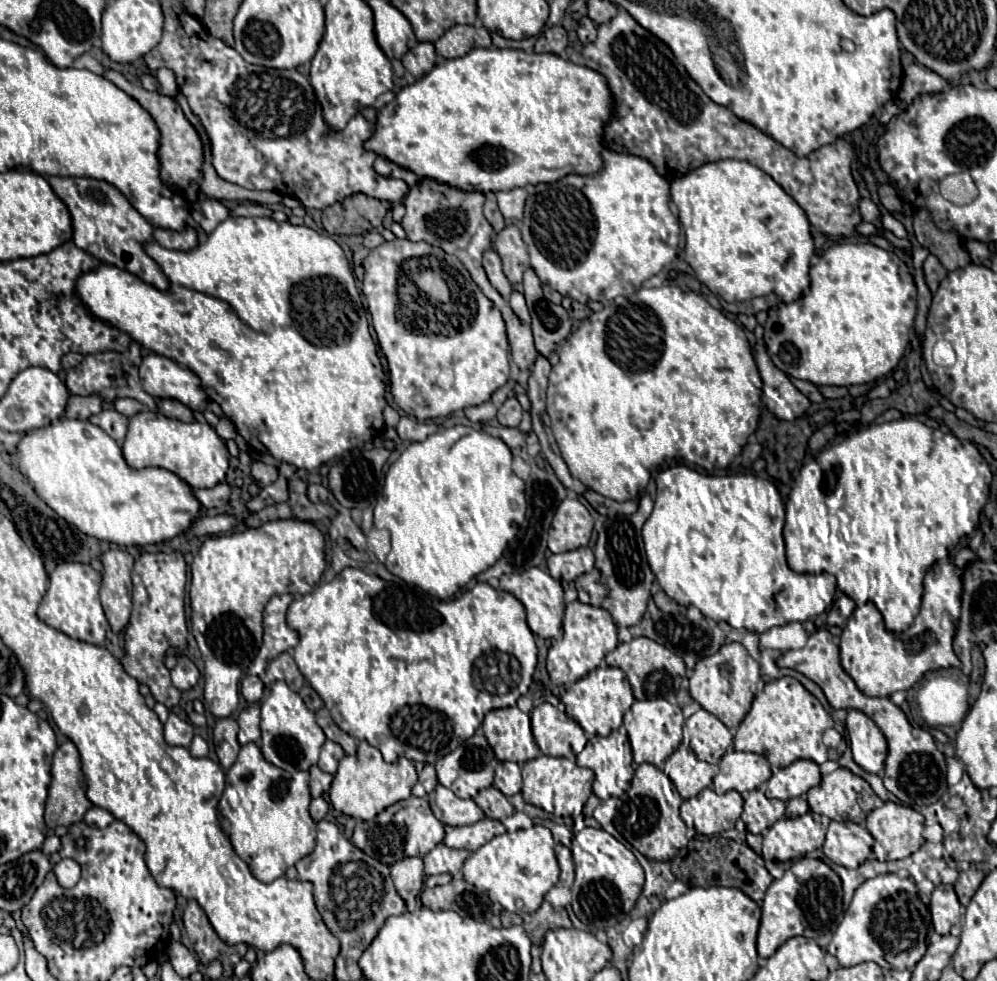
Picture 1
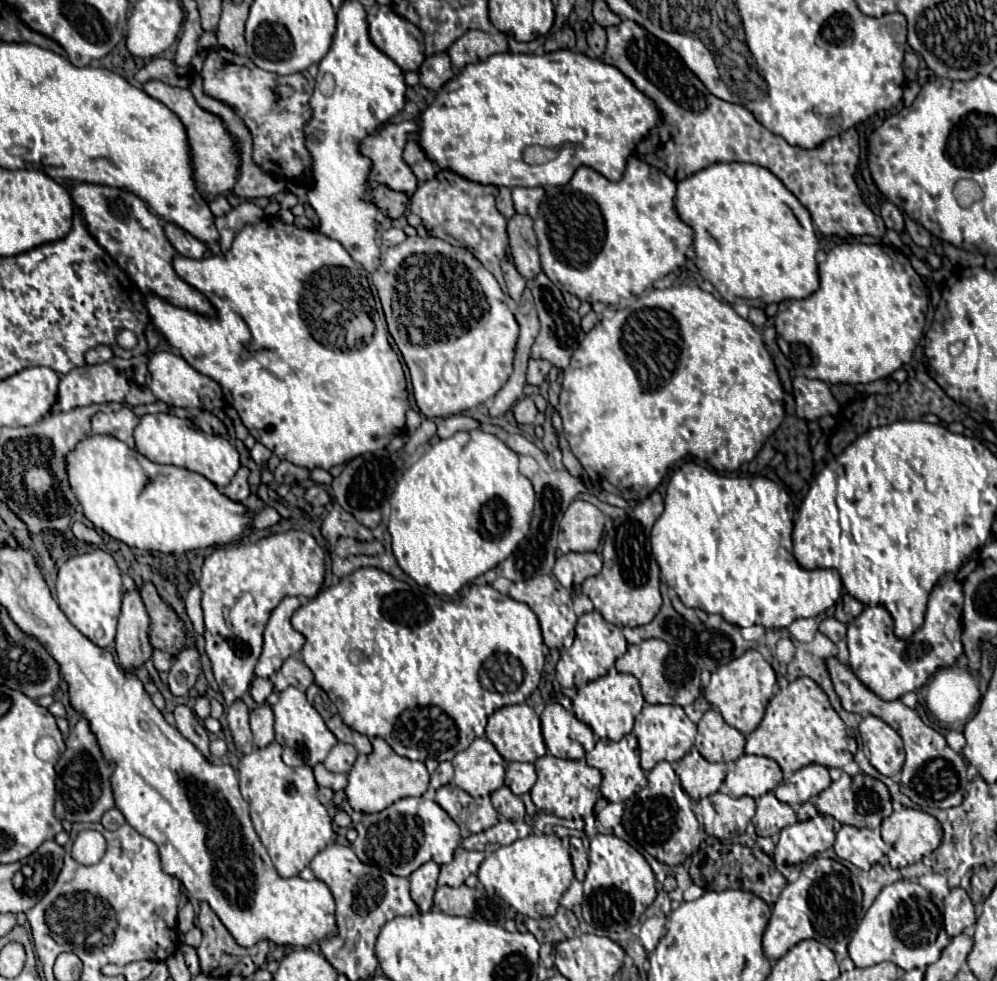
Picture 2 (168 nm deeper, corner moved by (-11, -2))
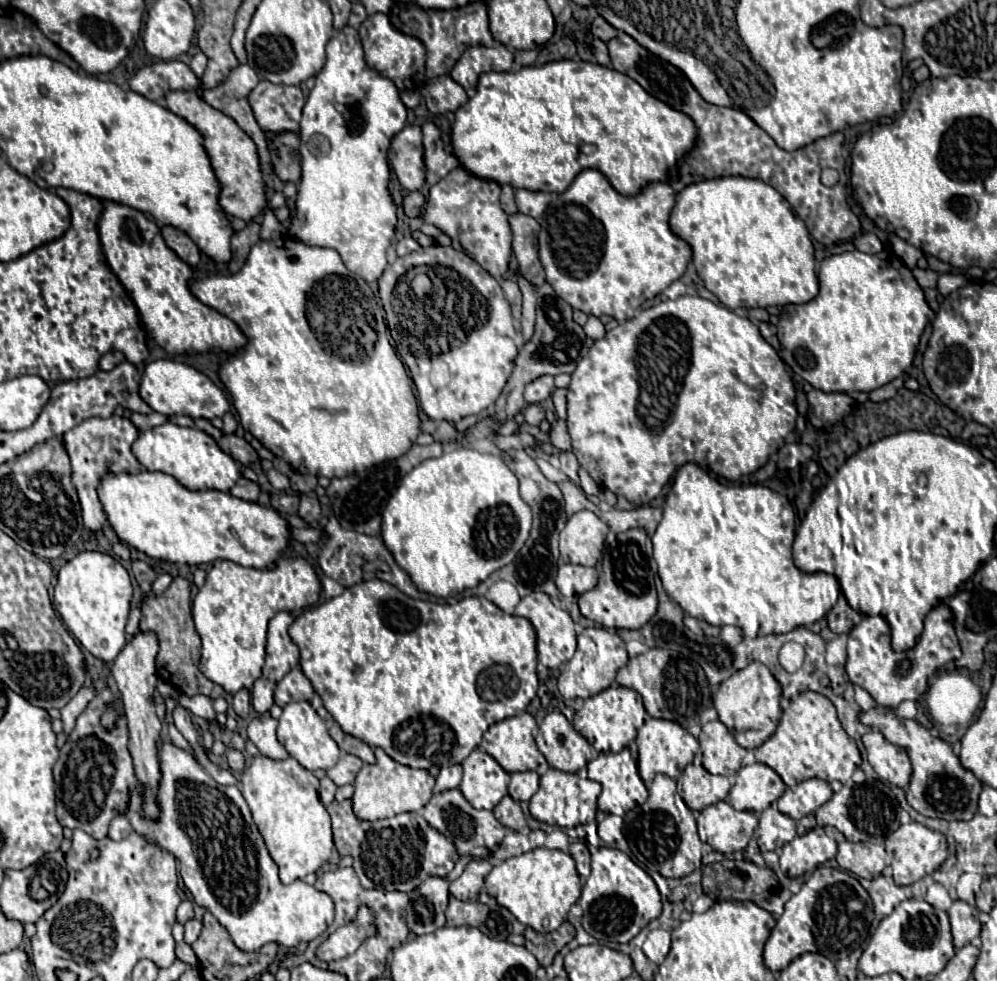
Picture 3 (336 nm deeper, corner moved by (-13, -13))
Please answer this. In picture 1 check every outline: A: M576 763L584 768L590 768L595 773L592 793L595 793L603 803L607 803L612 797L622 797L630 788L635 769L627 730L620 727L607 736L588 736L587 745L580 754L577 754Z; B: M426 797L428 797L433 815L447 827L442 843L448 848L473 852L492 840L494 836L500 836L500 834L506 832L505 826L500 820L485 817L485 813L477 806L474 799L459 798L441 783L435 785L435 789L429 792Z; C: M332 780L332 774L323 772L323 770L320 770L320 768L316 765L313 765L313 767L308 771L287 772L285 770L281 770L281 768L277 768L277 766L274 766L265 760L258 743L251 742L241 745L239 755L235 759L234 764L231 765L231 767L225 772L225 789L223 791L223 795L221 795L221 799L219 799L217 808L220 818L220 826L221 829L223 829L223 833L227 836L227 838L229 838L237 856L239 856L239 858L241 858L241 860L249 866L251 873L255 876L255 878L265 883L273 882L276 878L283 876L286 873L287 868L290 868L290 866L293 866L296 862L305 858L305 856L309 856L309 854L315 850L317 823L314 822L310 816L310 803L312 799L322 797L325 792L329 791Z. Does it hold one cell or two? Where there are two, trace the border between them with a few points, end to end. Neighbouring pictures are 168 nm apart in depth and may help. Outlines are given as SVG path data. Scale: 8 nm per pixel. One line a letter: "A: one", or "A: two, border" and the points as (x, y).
A: one
B: two, border (486, 817), (466, 825), (447, 827)
C: two, border (308, 770), (309, 778), (307, 785), (312, 798)

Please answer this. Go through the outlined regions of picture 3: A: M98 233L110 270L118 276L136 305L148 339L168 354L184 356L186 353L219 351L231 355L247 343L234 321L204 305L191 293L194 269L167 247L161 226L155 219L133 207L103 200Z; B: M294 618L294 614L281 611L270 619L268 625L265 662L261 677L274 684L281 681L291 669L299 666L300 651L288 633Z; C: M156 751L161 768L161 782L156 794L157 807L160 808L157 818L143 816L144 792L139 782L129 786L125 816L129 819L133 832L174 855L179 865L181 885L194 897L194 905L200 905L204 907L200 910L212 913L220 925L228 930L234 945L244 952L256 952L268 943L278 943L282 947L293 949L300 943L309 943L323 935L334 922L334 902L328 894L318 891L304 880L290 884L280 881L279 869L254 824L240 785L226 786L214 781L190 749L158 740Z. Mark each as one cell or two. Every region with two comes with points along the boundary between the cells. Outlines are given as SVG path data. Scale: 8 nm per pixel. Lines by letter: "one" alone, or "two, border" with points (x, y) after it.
A: one
B: one
C: one

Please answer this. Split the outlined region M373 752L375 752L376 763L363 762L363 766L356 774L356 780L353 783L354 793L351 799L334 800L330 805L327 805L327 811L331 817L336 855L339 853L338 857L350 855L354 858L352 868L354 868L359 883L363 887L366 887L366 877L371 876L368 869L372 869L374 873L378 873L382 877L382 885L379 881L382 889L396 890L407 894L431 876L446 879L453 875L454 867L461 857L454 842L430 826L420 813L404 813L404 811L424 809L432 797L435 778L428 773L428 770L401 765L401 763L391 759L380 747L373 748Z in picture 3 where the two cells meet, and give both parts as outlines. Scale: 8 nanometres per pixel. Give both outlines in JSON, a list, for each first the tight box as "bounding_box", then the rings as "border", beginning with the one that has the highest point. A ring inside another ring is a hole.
[{"bounding_box":[352,747,435,821],"border":[[[380,747],[373,748],[376,763],[363,762],[353,783],[352,809],[356,818],[364,821],[387,819],[404,811],[420,811],[430,801],[435,778],[425,769],[414,769],[391,759]]]},{"bounding_box":[327,799,460,894],"border":[[[351,799],[334,800],[327,805],[327,811],[331,817],[335,853],[339,853],[338,857],[350,855],[354,858],[352,868],[363,887],[366,887],[366,877],[371,876],[368,869],[372,869],[382,877],[382,885],[379,881],[382,889],[408,894],[431,876],[446,879],[453,875],[460,860],[454,842],[430,826],[420,813],[399,813],[374,822],[364,821],[354,815]]]}]

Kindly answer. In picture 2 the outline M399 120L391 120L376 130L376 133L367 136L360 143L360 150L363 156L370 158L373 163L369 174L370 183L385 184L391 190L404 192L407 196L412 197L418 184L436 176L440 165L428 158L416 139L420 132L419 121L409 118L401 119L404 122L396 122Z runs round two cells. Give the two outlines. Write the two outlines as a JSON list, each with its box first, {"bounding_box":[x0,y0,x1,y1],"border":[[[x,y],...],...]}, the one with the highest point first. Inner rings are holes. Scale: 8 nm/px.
[{"bounding_box":[360,118,420,197],"border":[[[409,118],[401,119],[404,122],[396,122],[400,119],[394,119],[389,123],[381,126],[376,133],[367,136],[360,143],[360,150],[363,156],[366,156],[372,160],[373,168],[369,174],[369,181],[372,184],[385,184],[391,190],[398,192],[404,192],[409,197],[414,195],[417,190],[418,181],[416,175],[410,169],[410,166],[406,164],[403,153],[406,143],[411,139],[415,139],[420,132],[419,121]]]},{"bounding_box":[403,138,440,184],"border":[[[416,138],[406,143],[403,157],[406,164],[410,166],[410,169],[416,175],[418,184],[432,179],[440,170],[440,165],[428,158]]]}]

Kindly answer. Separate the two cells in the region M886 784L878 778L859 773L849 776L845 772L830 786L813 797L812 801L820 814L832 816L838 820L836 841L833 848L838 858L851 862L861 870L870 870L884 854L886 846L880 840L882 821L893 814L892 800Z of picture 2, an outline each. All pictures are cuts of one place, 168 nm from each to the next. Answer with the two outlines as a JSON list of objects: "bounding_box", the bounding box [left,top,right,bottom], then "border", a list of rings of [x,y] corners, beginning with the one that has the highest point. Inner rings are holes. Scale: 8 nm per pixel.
[{"bounding_box":[812,772,893,829],"border":[[[845,772],[830,786],[813,797],[812,801],[820,814],[832,816],[838,820],[836,824],[855,826],[856,828],[881,829],[882,821],[893,814],[892,800],[886,784],[878,778],[859,773],[849,776]]]},{"bounding_box":[833,825,886,871],"border":[[[841,825],[837,828],[833,848],[838,858],[867,871],[886,854],[886,846],[880,836],[877,829]]]}]

